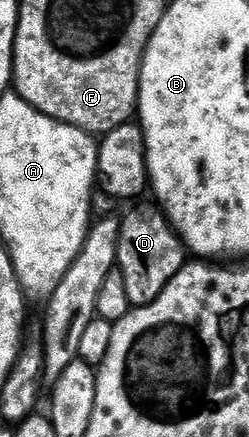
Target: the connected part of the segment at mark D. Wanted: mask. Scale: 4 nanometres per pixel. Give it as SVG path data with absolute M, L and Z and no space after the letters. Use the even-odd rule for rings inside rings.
M142 204L126 217L122 216L119 226L116 268L124 278L126 293L134 306L151 304L188 260L187 249L165 212L161 207L150 204Z

